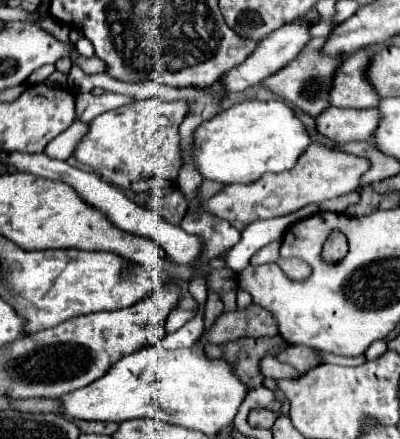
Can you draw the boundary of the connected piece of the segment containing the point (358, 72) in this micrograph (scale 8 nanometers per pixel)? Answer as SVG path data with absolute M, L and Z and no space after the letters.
M366 50L356 52L340 62L336 68L332 90L330 90L330 106L338 108L374 108L378 104L378 94L364 78L364 68L368 66L370 54Z

